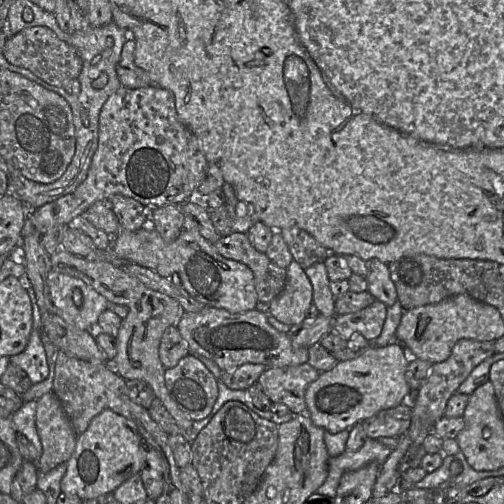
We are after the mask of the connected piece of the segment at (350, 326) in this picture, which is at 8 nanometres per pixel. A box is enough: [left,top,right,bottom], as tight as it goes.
[331,299,387,342]

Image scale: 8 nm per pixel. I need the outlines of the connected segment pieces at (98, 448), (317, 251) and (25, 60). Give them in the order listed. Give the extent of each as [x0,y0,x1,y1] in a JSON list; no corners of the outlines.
[[61,409,146,500],[278,227,330,270],[2,26,83,87]]

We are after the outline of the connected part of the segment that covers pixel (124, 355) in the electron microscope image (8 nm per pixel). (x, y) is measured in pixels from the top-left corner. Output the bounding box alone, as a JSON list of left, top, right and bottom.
[50,248,194,441]

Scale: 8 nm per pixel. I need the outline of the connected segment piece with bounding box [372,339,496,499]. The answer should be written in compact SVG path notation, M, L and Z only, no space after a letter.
M460 339L453 346L447 359L432 364L428 377L418 389L417 398L412 409L410 426L399 437L397 447L391 451L381 466L372 490L372 499L384 497L394 488L398 488L398 481L402 473L410 468L410 461L415 458L417 450L423 445L424 439L431 432L433 433L436 422L444 416L448 399L456 392L457 388L466 380L477 365L495 353L494 341Z

